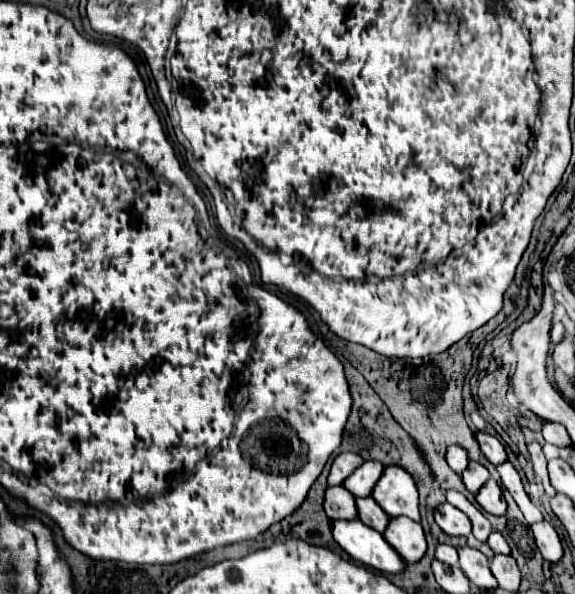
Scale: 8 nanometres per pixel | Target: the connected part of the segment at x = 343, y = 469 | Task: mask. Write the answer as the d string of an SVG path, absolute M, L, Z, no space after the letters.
M344 452L344 454L338 454L332 462L332 470L330 470L330 476L328 476L328 486L338 486L342 484L358 466L362 466L362 456L360 454L354 454L354 452Z

